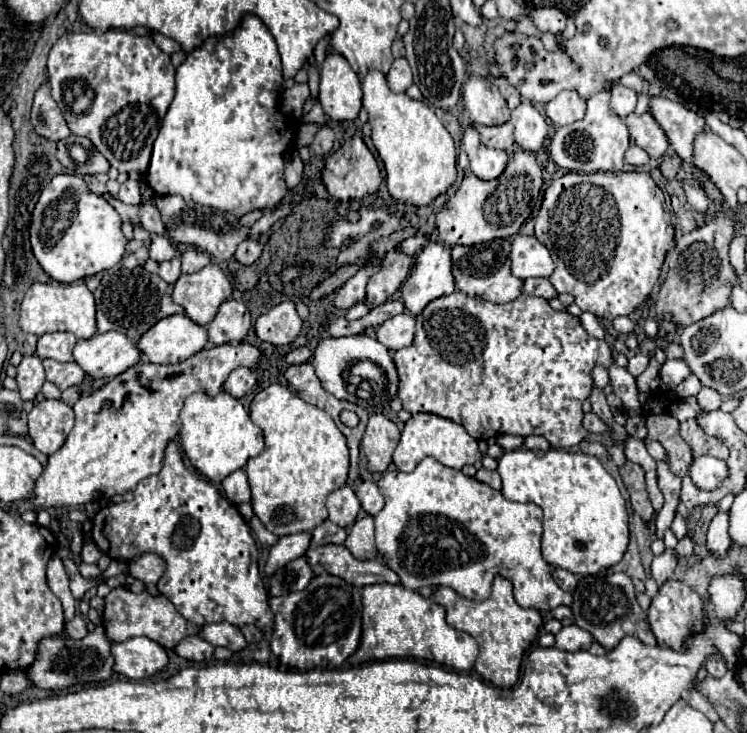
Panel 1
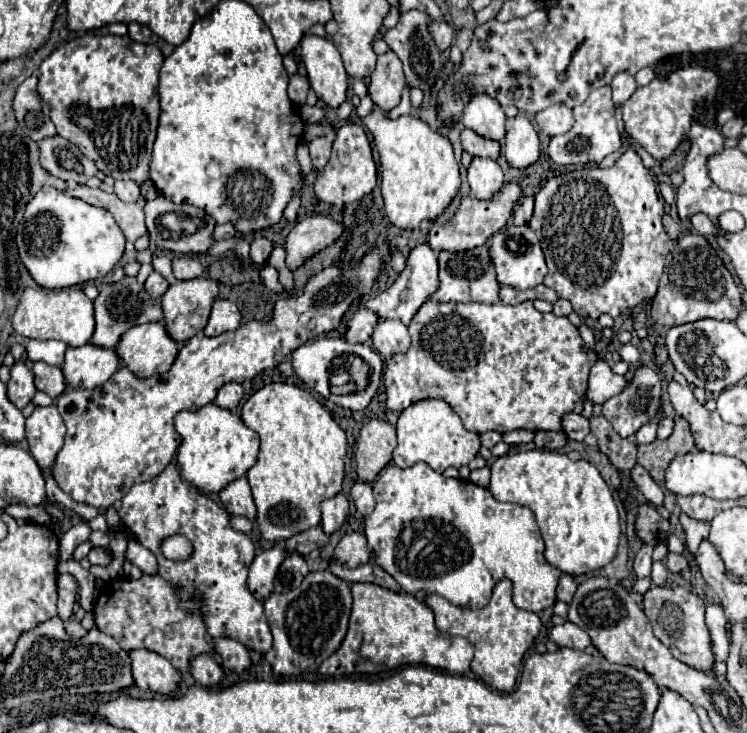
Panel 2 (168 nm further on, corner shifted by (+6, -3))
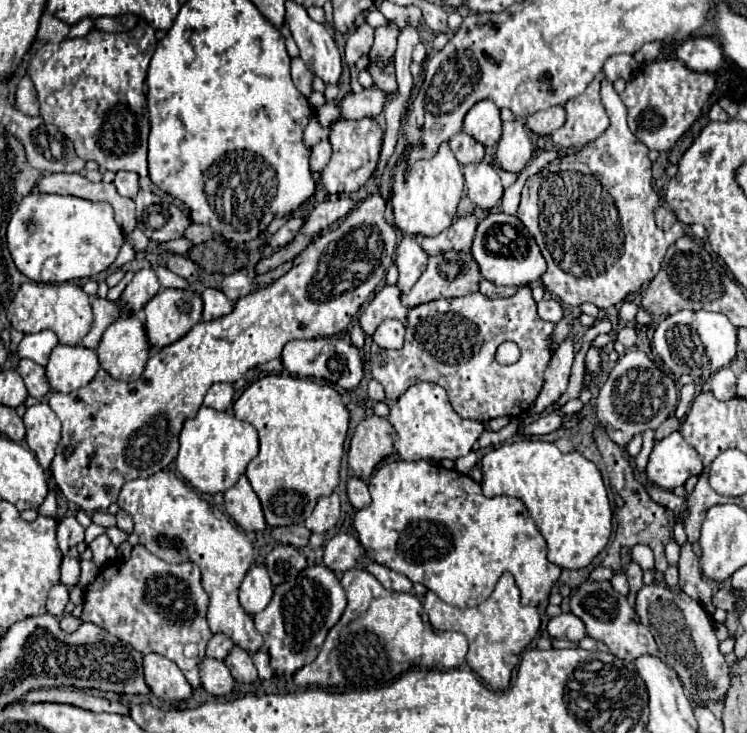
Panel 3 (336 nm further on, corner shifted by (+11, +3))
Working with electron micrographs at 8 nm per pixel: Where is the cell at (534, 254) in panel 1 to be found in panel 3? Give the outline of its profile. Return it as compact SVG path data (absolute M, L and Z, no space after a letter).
M490 212L478 222L472 242L472 258L478 262L482 278L502 286L532 284L546 272L546 260L532 234L516 216L508 216L504 212Z

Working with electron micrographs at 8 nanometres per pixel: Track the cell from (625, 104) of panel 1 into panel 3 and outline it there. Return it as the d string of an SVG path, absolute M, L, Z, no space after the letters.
M614 54L604 62L604 76L614 82L618 78L632 78L632 74L638 70L638 62L630 54Z

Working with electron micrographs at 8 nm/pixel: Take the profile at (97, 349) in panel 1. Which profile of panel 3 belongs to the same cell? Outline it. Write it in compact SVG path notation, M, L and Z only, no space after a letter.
M58 344L52 350L50 360L46 364L46 380L52 390L70 394L86 386L94 374L100 370L100 362L94 350L84 346L62 346Z

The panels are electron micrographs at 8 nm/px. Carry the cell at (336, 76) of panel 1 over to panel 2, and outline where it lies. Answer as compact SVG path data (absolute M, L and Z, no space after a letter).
M305 36L301 40L301 54L317 98L333 110L339 108L347 100L349 80L335 44L327 38Z

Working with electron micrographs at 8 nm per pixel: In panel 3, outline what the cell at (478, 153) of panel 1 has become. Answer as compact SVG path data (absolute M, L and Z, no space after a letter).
M480 162L464 166L468 198L482 210L490 210L502 198L502 180L494 166Z

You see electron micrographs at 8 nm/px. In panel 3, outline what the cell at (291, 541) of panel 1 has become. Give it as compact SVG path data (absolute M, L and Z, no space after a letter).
M252 566L252 570L246 574L238 592L240 606L250 616L256 616L268 606L270 598L272 598L272 584L270 584L268 572L264 570L264 566Z

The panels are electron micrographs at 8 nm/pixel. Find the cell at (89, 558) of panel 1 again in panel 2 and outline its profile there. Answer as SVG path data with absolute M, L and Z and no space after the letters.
M91 548L87 560L91 564L99 564L99 566L107 566L111 562L111 556L105 552L105 548Z

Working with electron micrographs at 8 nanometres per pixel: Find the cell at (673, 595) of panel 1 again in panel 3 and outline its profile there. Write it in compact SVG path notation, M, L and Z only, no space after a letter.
M650 584L642 586L636 596L636 614L652 632L658 644L658 656L676 670L682 686L690 692L692 706L724 704L730 688L730 666L718 648L714 620L704 606L682 590Z

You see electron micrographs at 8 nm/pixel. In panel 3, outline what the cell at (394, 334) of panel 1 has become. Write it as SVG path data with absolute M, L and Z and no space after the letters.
M386 320L378 326L372 340L380 348L402 348L402 344L404 344L404 324L400 320Z

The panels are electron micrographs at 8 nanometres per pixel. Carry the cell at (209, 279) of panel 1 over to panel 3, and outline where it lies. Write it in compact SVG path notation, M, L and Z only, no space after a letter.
M166 288L166 290L158 292L144 306L144 314L146 314L144 330L146 330L146 336L148 336L148 344L150 344L150 348L158 350L158 348L170 346L172 342L186 336L192 330L192 326L202 320L202 298L196 292L190 292L190 290Z

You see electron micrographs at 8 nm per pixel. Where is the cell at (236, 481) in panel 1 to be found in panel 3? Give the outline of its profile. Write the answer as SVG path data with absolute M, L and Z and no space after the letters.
M240 476L240 480L224 492L224 508L232 516L232 520L246 532L266 530L266 518L260 500L246 476Z

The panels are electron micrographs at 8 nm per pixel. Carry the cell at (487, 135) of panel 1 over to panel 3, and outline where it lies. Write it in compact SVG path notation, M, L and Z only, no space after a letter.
M466 132L456 134L448 144L450 144L450 150L454 152L456 160L458 160L462 166L484 160L484 146L480 146L480 142L476 142L476 140L474 140L472 136L468 136Z

